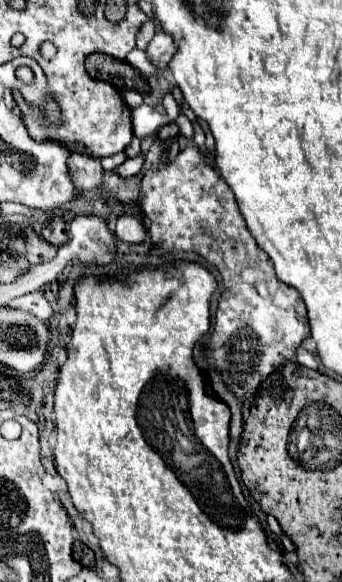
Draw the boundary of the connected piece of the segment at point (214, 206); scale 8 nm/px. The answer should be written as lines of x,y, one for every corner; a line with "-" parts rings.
186,147
184,151
178,153
174,161
166,161
156,169
148,169
142,177
138,201
140,201
142,223
148,229
154,245
162,247
166,253
194,251
220,271
226,293
218,301
216,325
208,341
210,347
208,357
214,361
214,367
222,371
226,385
238,395
240,403
250,405
254,401
254,393
262,383
262,379
266,379
276,367
282,367
284,361
296,361
294,351
296,347
300,347
302,339
310,333
302,297
296,293
294,287
278,281
272,261
266,257
266,253
256,245
254,237
250,235
244,217
236,205
234,193
230,191
226,181
212,167
204,163
198,147

